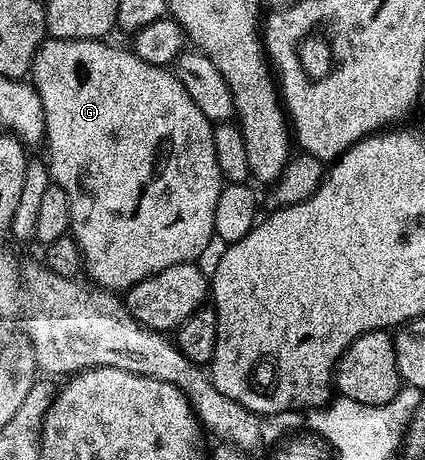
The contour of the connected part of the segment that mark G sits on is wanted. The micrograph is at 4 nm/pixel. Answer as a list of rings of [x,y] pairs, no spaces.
[[[47,38],[43,40],[42,45],[38,47],[36,57],[30,66],[29,83],[33,84],[38,89],[40,94],[40,102],[44,106],[44,122],[46,123],[46,138],[44,141],[44,149],[50,155],[48,159],[48,167],[50,171],[50,179],[53,183],[58,184],[68,194],[68,206],[70,207],[70,230],[69,235],[74,237],[74,241],[78,243],[78,249],[82,255],[85,275],[90,275],[95,285],[100,288],[105,288],[115,294],[125,293],[127,288],[136,286],[140,282],[144,282],[148,277],[154,276],[157,272],[168,270],[168,266],[176,266],[177,264],[189,264],[197,261],[198,255],[209,246],[210,240],[215,239],[214,235],[214,215],[216,214],[216,202],[220,198],[224,187],[224,181],[220,174],[220,166],[216,162],[216,146],[214,145],[214,130],[215,125],[205,114],[200,110],[200,106],[196,106],[196,102],[192,102],[192,94],[188,94],[188,90],[184,90],[184,86],[179,82],[178,77],[174,75],[169,67],[161,64],[149,64],[144,62],[144,58],[140,58],[129,47],[117,48],[114,44],[106,44],[105,39],[101,40],[56,40]]]

